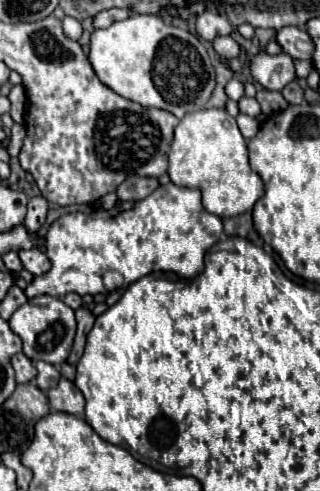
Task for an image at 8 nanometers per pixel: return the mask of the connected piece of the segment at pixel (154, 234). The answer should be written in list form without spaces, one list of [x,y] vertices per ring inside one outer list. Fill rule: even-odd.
[[[174,183],[160,185],[154,193],[150,193],[146,199],[134,203],[132,209],[120,211],[118,215],[108,215],[106,211],[98,213],[68,213],[56,219],[48,233],[46,233],[46,255],[52,263],[52,269],[40,277],[34,277],[32,283],[26,287],[26,297],[32,299],[36,295],[52,295],[52,297],[64,297],[66,293],[74,291],[78,295],[96,295],[106,293],[102,285],[102,277],[106,271],[118,271],[124,277],[124,285],[134,283],[136,279],[150,275],[150,273],[166,273],[172,271],[180,279],[192,279],[202,273],[204,269],[204,255],[206,251],[220,239],[222,235],[222,219],[208,213],[202,207],[202,195],[198,189],[186,189],[178,187]]]

